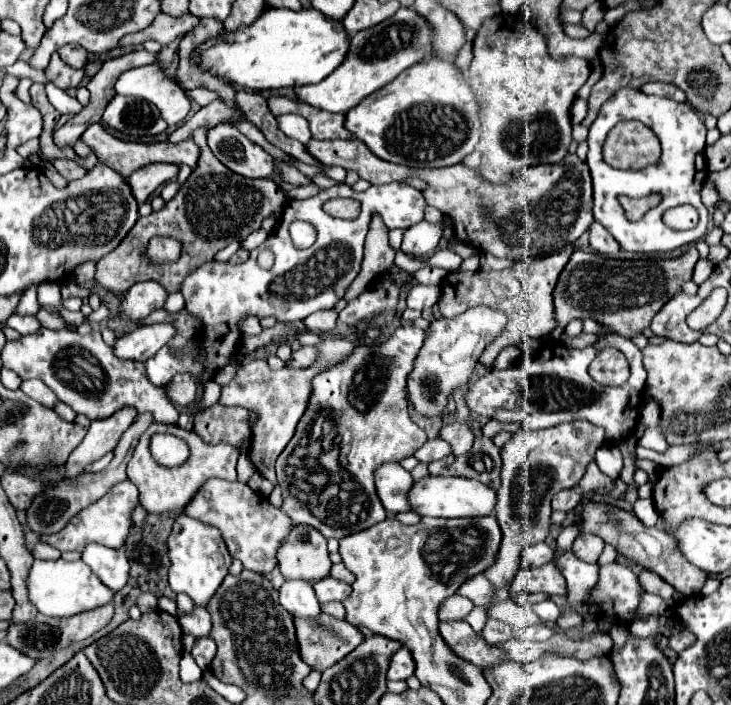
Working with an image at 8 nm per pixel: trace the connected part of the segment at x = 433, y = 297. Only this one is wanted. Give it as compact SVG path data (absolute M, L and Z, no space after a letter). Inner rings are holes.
M413 284L409 294L407 294L407 308L413 310L423 310L423 308L431 308L437 304L441 296L439 286L423 286L423 284Z

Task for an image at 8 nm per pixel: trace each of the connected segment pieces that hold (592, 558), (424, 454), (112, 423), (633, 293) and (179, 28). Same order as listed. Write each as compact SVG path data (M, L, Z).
M579 534L573 542L573 554L583 562L595 564L603 552L603 546L605 542L601 542L601 538L593 534Z
M435 438L435 440L425 442L425 446L421 446L421 448L415 452L415 458L417 458L419 462L429 464L429 462L435 462L435 460L439 460L439 458L443 458L443 456L449 456L449 454L451 454L451 446L449 446L445 440Z
M125 406L125 408L117 410L115 414L111 414L109 418L93 420L85 440L81 442L81 446L77 446L77 450L73 450L73 456L69 456L69 460L65 464L65 474L77 476L83 472L85 464L99 460L101 456L111 452L115 448L115 444L119 442L121 434L135 422L137 414L139 412L135 408Z
M689 248L685 254L669 260L615 260L575 250L553 290L555 322L563 328L573 318L591 318L625 338L639 336L645 328L649 328L661 306L665 306L665 302L681 290L681 284L691 280L697 260L699 252L695 248Z
M159 14L149 28L145 28L141 32L135 32L135 34L123 36L119 40L119 46L141 46L147 40L157 40L161 46L167 46L177 36L187 34L197 22L199 22L199 18L193 16L193 14L185 14L181 18Z

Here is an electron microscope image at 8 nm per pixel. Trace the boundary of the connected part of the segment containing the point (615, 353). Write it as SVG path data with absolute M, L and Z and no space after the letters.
M603 350L589 366L589 376L603 386L621 386L630 376L626 357L619 350Z

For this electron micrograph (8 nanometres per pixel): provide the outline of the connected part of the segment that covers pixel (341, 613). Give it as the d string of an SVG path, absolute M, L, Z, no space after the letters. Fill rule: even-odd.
M329 602L321 604L321 609L324 613L335 616L341 620L345 619L346 611L341 602Z

